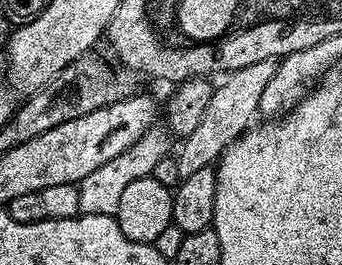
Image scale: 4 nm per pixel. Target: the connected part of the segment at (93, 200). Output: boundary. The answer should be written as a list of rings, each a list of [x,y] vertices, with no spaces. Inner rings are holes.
[[[166,124],[150,126],[145,132],[145,136],[141,136],[141,140],[137,140],[137,144],[133,144],[133,148],[125,148],[125,152],[121,152],[121,156],[109,160],[109,164],[101,164],[101,168],[89,172],[89,176],[85,176],[85,180],[77,183],[80,214],[92,214],[93,216],[114,215],[127,185],[133,180],[151,177],[153,168],[157,168],[159,161],[172,157],[176,146],[177,138],[176,135],[171,133],[170,126]]]

